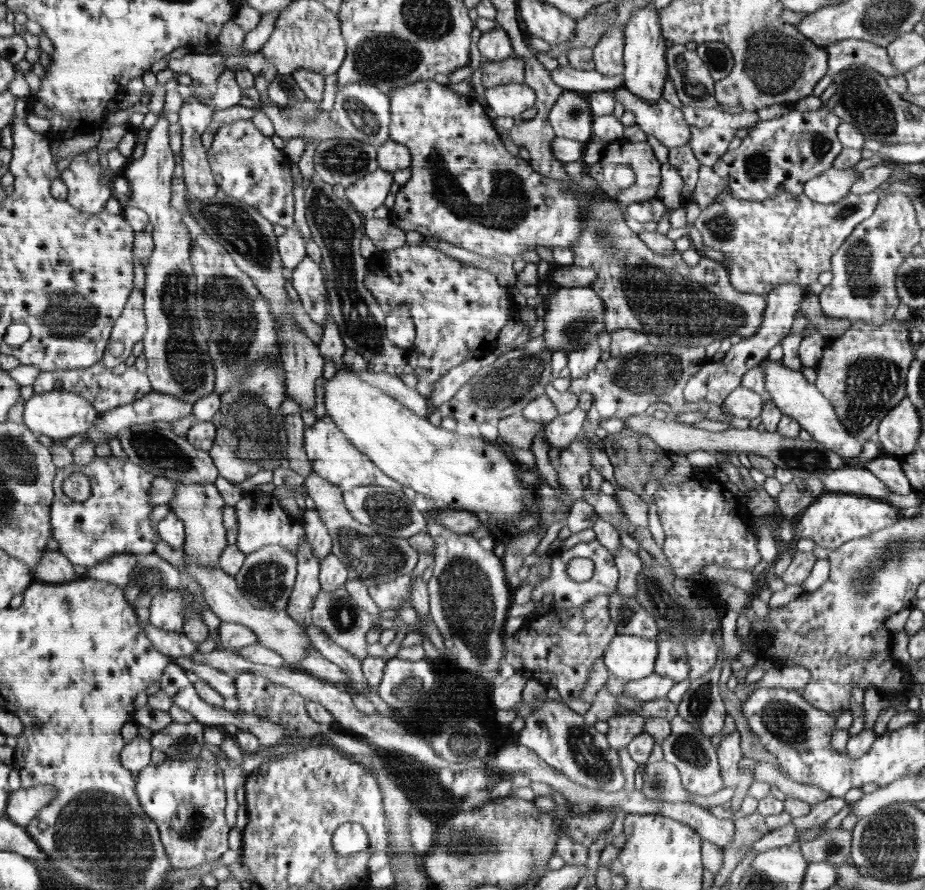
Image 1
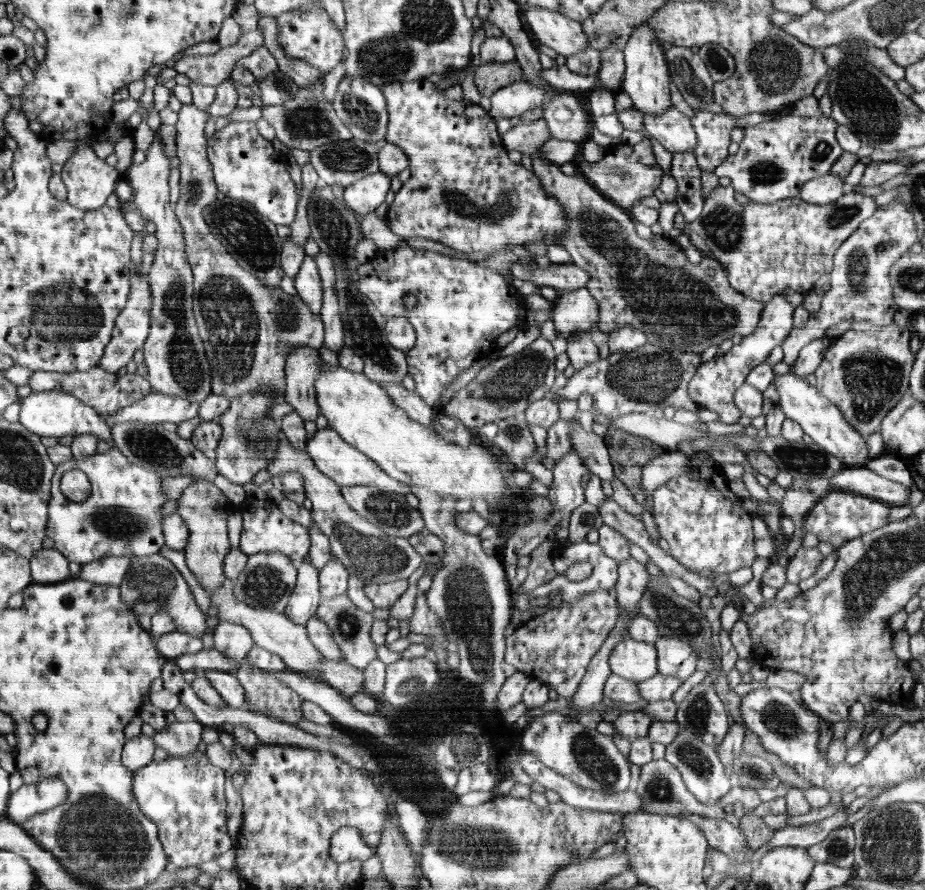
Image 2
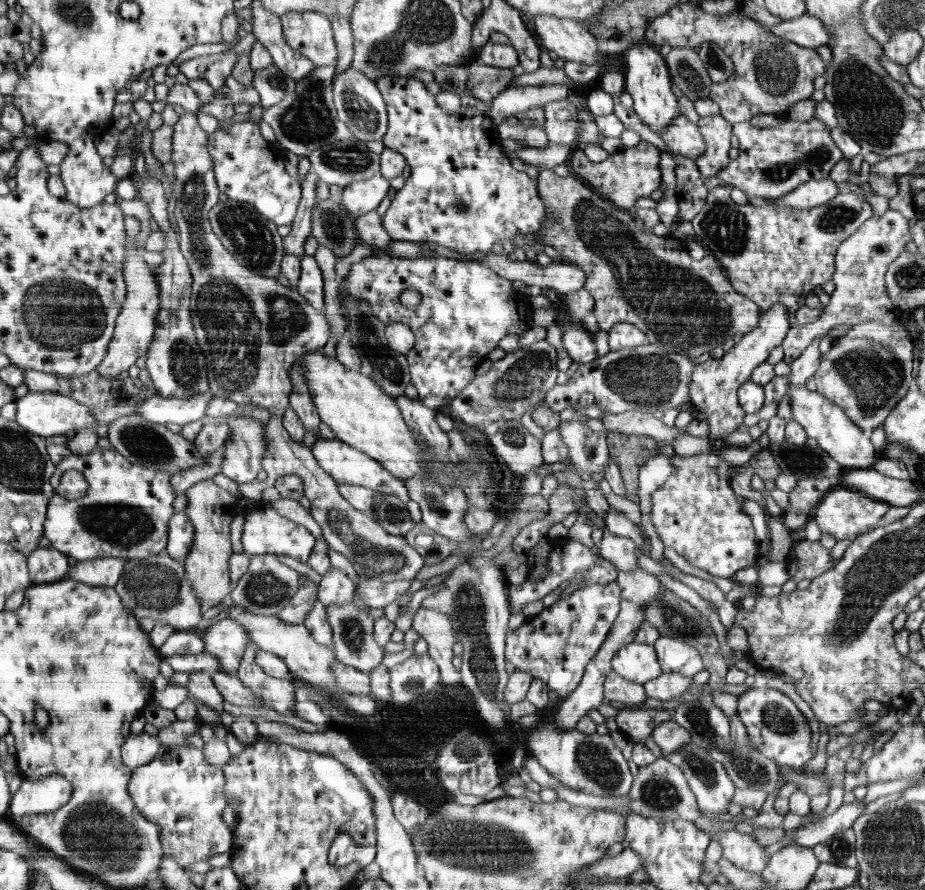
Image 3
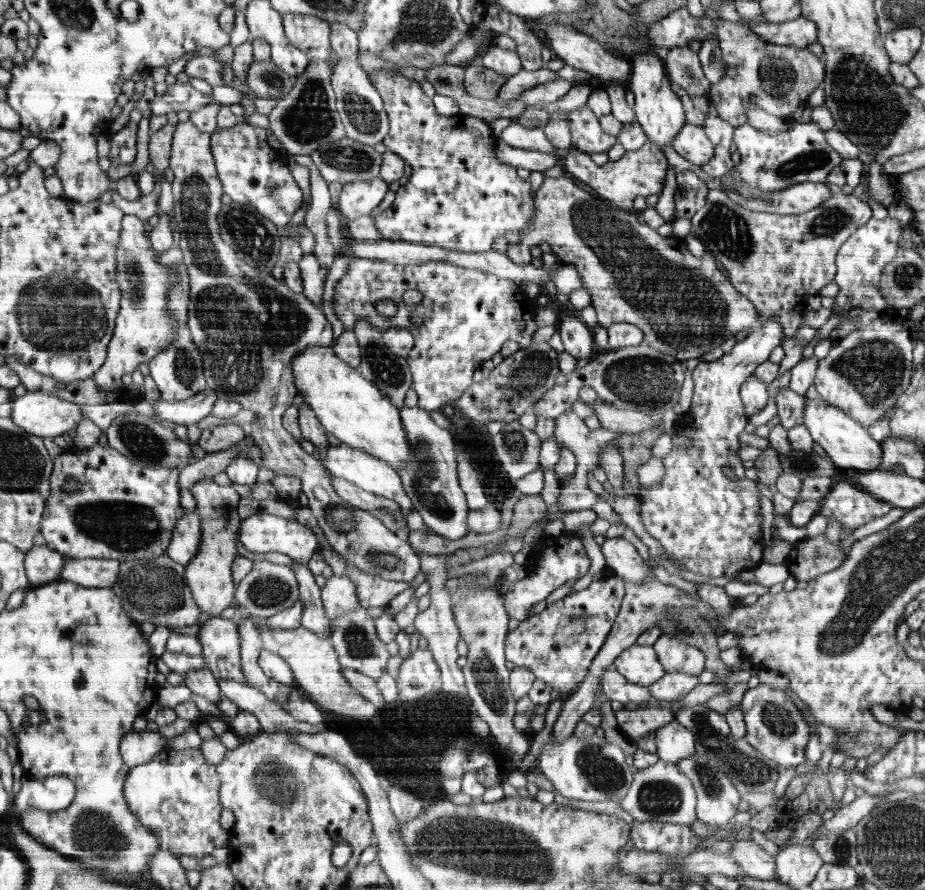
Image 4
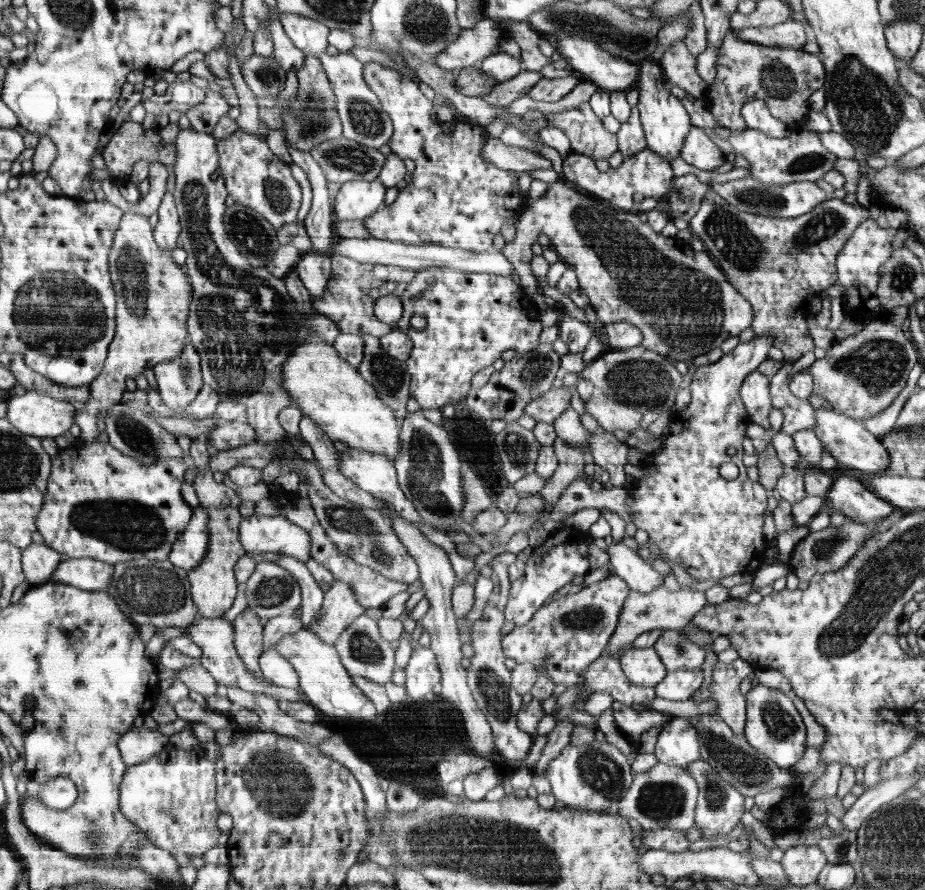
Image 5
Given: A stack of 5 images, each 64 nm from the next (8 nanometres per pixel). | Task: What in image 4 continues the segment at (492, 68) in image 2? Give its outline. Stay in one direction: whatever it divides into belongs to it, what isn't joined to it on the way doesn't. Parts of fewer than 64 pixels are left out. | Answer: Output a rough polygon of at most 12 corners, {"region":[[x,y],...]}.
{"region":[[478,62],[464,70],[464,90],[497,101],[506,76]]}

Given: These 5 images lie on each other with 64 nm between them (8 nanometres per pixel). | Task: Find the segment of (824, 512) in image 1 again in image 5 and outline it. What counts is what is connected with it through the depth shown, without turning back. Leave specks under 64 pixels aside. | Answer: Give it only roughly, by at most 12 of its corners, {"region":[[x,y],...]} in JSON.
{"region":[[858,479],[833,481],[828,515],[874,524],[896,510]]}

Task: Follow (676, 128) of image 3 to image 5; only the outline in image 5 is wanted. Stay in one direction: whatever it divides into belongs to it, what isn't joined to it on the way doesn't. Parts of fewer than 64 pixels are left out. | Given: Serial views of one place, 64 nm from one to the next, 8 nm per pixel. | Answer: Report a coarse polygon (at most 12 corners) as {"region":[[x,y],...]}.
{"region":[[692,127],[681,159],[699,170],[714,172],[728,156]]}

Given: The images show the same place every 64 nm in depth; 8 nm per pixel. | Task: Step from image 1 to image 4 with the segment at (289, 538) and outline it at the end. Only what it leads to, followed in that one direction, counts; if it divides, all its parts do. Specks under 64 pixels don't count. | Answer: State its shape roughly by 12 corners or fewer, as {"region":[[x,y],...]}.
{"region":[[268,512],[242,520],[248,552],[280,552],[307,565],[317,538]]}

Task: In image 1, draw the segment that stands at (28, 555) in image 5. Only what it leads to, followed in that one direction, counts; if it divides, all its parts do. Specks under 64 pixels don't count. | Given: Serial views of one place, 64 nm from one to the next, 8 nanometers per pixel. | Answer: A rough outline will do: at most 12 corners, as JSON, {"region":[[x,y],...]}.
{"region":[[50,550],[36,565],[35,582],[60,585],[81,571],[64,554]]}

